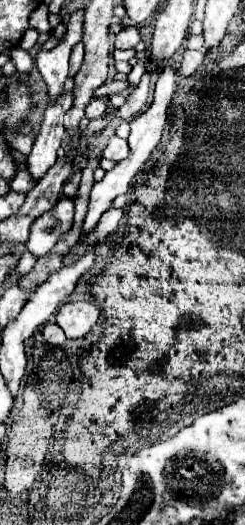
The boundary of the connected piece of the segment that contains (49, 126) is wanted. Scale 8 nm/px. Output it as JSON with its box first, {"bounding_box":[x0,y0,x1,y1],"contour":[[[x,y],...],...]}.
{"bounding_box":[28,79,74,181],"contour":[[[66,79],[62,95],[48,105],[42,129],[34,141],[32,153],[28,155],[28,171],[36,181],[56,163],[56,151],[64,135],[62,119],[64,113],[72,107],[72,101],[74,101],[74,79]]]}

